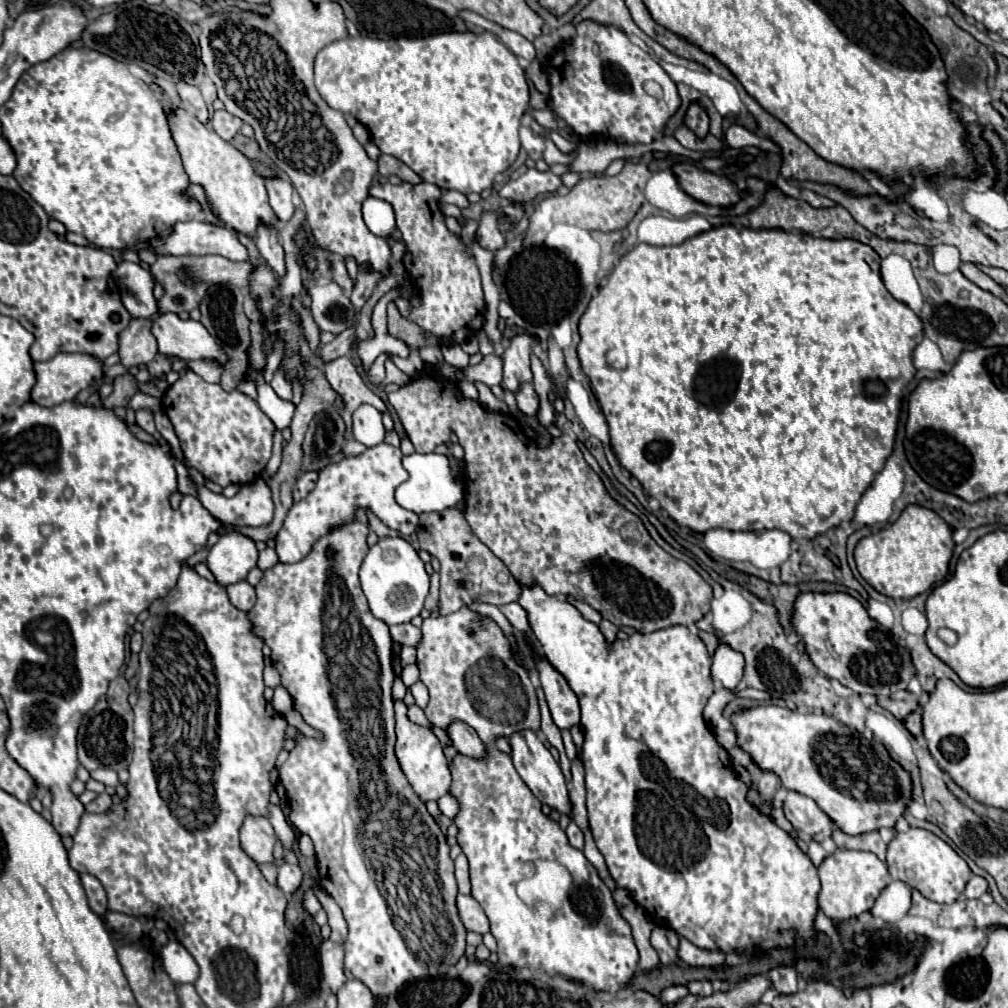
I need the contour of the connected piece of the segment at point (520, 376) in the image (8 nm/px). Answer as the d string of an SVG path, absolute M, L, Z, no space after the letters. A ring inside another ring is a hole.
M517 334L503 352L503 384L511 392L523 382L531 382L531 352L539 338L531 334Z

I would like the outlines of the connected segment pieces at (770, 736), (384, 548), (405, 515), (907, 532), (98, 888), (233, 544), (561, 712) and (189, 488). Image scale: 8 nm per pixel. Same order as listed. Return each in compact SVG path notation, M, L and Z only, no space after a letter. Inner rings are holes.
M757 706L731 716L731 724L735 726L739 746L755 760L759 768L775 772L787 790L813 798L841 832L859 836L879 828L895 828L897 820L905 816L907 804L913 798L911 774L889 756L883 744L867 740L859 732L845 728L845 724L835 718L811 712L801 714L781 706Z
M401 536L379 538L379 542L369 548L361 564L359 578L373 616L387 624L409 622L413 616L417 616L429 592L429 576L425 572L423 560L419 558L417 550Z
M383 442L359 456L349 456L337 464L323 468L319 472L315 488L303 500L291 506L281 530L275 536L279 562L293 564L305 558L313 542L323 532L327 532L327 528L355 520L357 506L371 508L389 528L411 536L417 530L417 514L401 508L393 498L395 488L407 480L407 470L401 466L401 456L403 454L399 448L393 448Z
M911 504L901 512L895 524L873 532L857 544L855 562L859 574L879 594L885 594L893 600L909 600L947 578L953 548L955 542L951 526L933 510Z
M79 874L81 876L81 884L85 888L87 900L89 900L89 908L97 914L107 912L107 896L105 896L105 888L99 884L99 880L91 874Z
M237 532L219 536L219 542L209 550L207 556L207 568L213 572L217 584L221 586L231 586L245 580L255 564L255 542Z
M539 652L537 670L539 670L541 688L549 702L553 722L561 730L580 724L580 706L575 692L571 692L569 684L563 680L563 676L559 676L559 672L555 672L555 668L551 668L551 664L547 664L547 660L541 652Z
M176 460L175 469L178 478L178 491L180 493L198 497L196 487L189 477L187 468L179 460Z

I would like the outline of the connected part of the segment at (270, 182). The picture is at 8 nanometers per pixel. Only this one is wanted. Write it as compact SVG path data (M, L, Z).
M269 176L269 178L265 178L265 188L269 194L269 204L275 210L277 218L287 222L295 212L293 200L291 200L293 186L287 180L283 180L281 176Z

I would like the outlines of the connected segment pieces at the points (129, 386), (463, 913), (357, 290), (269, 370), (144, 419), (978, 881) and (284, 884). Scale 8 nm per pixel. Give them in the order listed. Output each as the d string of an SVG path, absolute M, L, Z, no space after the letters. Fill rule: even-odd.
M123 374L117 376L113 382L113 392L111 396L107 396L101 404L105 408L113 408L113 406L127 406L129 400L139 392L139 382L133 374Z
M457 894L457 912L467 930L473 930L479 934L489 932L489 920L473 896Z
M359 268L359 276L357 276L357 284L353 288L353 294L351 294L351 304L353 304L353 310L355 310L355 316L359 316L363 304L367 302L367 298L371 296L373 288L377 286L377 282L381 280L381 276L375 276L375 274L365 274L365 268Z
M277 342L277 344L275 344L275 352L267 358L265 368L263 368L263 378L265 378L265 382L267 382L267 384L269 384L269 380L273 378L275 370L279 368L279 362L281 362L281 352L283 352L283 344L281 344L281 342Z
M139 408L135 414L137 414L137 426L141 426L145 432L153 434L153 432L155 432L153 412L151 412L151 410L145 410L145 408Z
M973 876L969 882L967 882L967 888L965 888L965 896L967 898L981 898L981 894L987 892L987 880L981 878L981 876Z
M283 864L279 866L279 876L277 876L277 886L285 894L293 894L301 886L301 868L297 864Z

